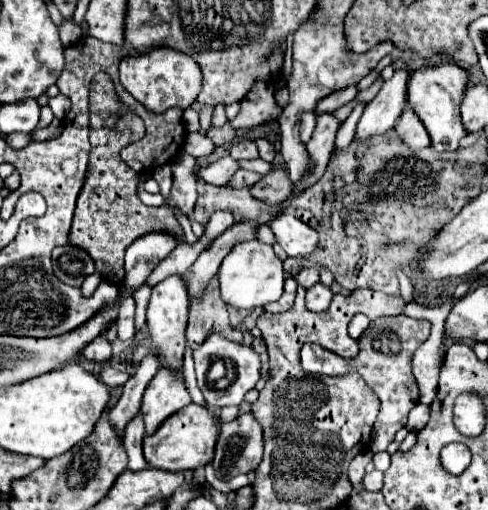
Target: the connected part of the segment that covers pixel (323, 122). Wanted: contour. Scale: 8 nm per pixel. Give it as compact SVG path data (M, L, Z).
M321 114L317 118L315 132L313 132L311 140L307 142L307 152L311 152L311 160L315 162L315 170L311 172L311 178L307 178L307 182L293 184L293 192L315 184L323 176L327 162L331 160L331 152L335 146L335 134L337 134L339 126L341 126L341 122L333 114Z

